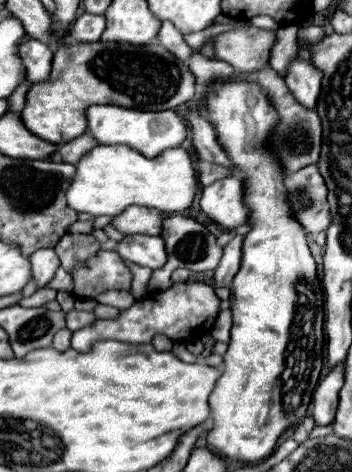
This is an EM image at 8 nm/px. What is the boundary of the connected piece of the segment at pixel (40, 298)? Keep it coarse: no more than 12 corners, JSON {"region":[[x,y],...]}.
{"region":[[38,288],[18,304],[24,308],[44,306],[56,298],[56,290]]}

